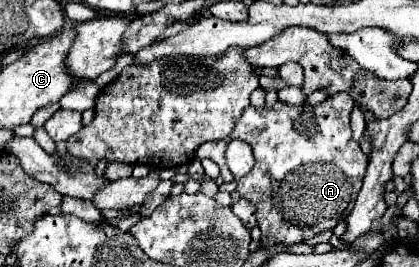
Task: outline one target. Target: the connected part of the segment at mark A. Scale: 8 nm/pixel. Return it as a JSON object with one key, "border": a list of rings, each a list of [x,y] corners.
{"border":[[[338,93],[328,97],[326,101],[318,105],[288,105],[282,101],[276,101],[272,107],[252,107],[248,105],[242,119],[230,133],[230,139],[242,139],[252,147],[254,153],[254,167],[248,175],[234,179],[232,171],[226,165],[226,147],[228,141],[208,141],[198,147],[196,157],[198,159],[212,159],[220,167],[220,175],[224,181],[236,181],[238,193],[252,201],[258,211],[258,227],[262,231],[262,243],[260,247],[276,245],[276,243],[302,243],[304,239],[324,231],[332,229],[336,221],[342,221],[350,209],[354,207],[354,199],[362,187],[362,179],[366,175],[366,163],[368,157],[362,153],[360,145],[352,139],[352,129],[350,129],[350,111],[354,107],[354,99],[346,93]]]}

